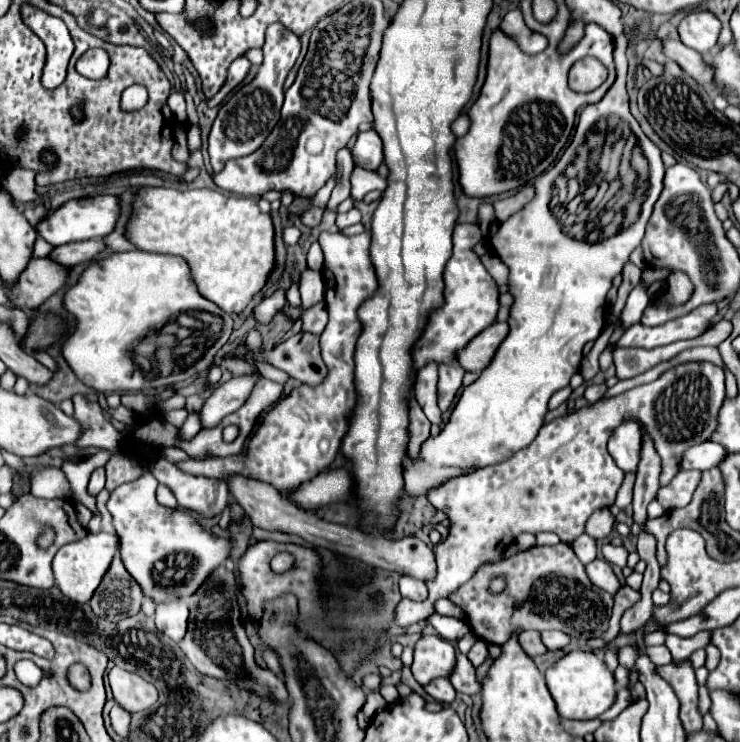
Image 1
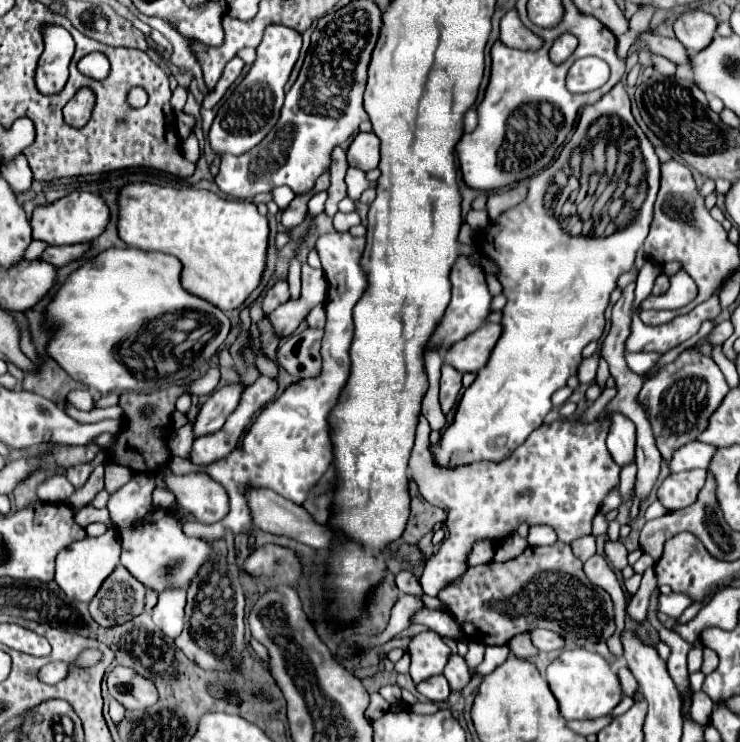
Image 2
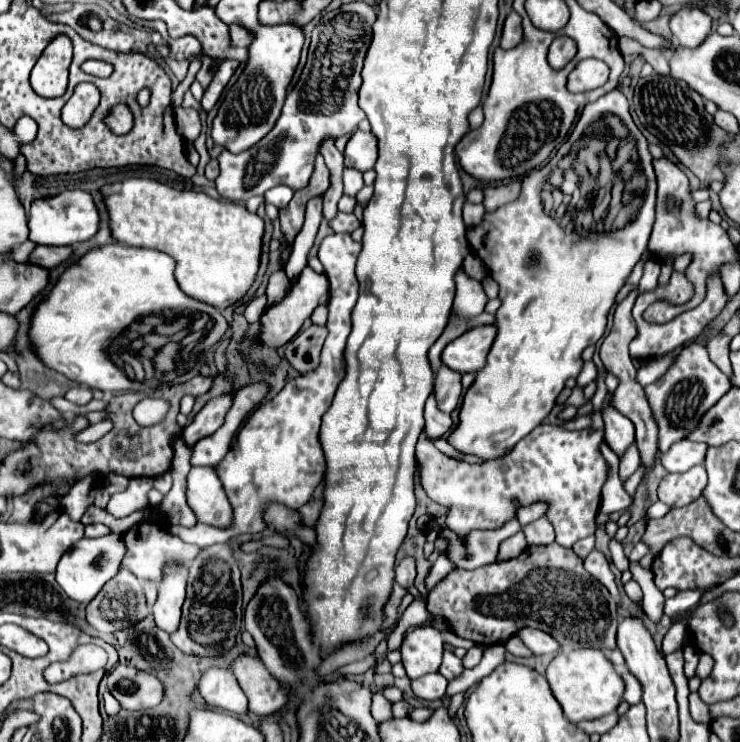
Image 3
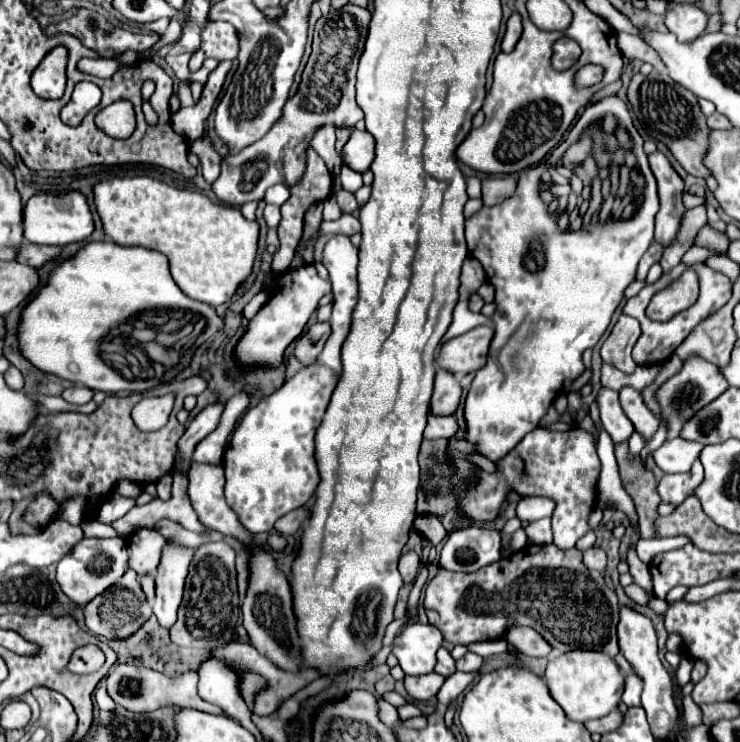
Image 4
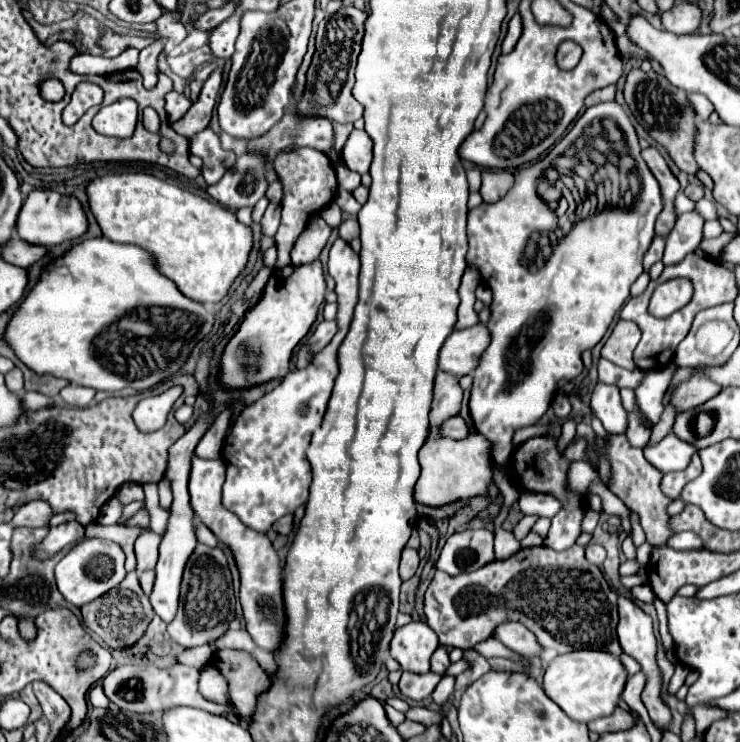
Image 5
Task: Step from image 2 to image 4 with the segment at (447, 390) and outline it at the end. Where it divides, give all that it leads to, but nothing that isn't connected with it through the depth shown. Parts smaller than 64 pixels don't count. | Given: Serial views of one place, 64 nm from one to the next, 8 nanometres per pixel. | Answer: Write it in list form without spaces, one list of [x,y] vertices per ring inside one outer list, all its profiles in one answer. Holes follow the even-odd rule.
[[[440,368],[436,372],[436,382],[434,382],[432,412],[436,412],[438,416],[454,414],[460,404],[460,394],[462,394],[462,388],[460,388],[456,376],[450,374],[448,370]]]

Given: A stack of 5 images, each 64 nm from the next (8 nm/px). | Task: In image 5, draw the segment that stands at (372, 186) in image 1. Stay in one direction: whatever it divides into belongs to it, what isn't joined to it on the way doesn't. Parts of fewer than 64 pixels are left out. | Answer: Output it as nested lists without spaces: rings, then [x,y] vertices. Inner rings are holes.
[[[340,164],[336,168],[336,178],[338,178],[338,186],[344,188],[344,190],[348,190],[348,192],[354,192],[360,186],[360,174],[352,172],[344,164]]]

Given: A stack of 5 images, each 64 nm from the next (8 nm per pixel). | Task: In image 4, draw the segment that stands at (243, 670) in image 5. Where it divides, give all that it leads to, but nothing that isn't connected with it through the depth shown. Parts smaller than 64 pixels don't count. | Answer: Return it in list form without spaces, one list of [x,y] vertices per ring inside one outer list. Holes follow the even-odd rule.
[[[248,672],[248,674],[242,676],[240,688],[242,688],[242,696],[244,696],[244,700],[246,700],[246,704],[248,704],[250,708],[252,708],[252,698],[254,698],[254,694],[260,690],[262,684],[264,684],[264,680],[262,680],[260,676],[252,674],[252,672]]]

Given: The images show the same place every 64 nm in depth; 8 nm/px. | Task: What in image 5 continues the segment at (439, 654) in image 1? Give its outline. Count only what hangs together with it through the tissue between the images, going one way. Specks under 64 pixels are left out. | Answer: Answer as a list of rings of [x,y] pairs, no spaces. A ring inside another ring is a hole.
[[[410,622],[394,632],[390,654],[402,670],[422,674],[430,670],[430,656],[438,646],[436,632],[432,632],[426,622]]]

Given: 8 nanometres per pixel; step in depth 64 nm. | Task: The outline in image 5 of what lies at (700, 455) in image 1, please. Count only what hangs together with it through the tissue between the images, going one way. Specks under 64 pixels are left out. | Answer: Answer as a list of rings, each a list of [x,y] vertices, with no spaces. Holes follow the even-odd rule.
[[[668,434],[660,444],[656,446],[646,446],[644,448],[644,456],[646,460],[658,468],[662,474],[668,474],[668,472],[676,472],[676,470],[684,470],[692,456],[696,454],[698,450],[688,444],[688,442],[682,442],[676,434]]]

